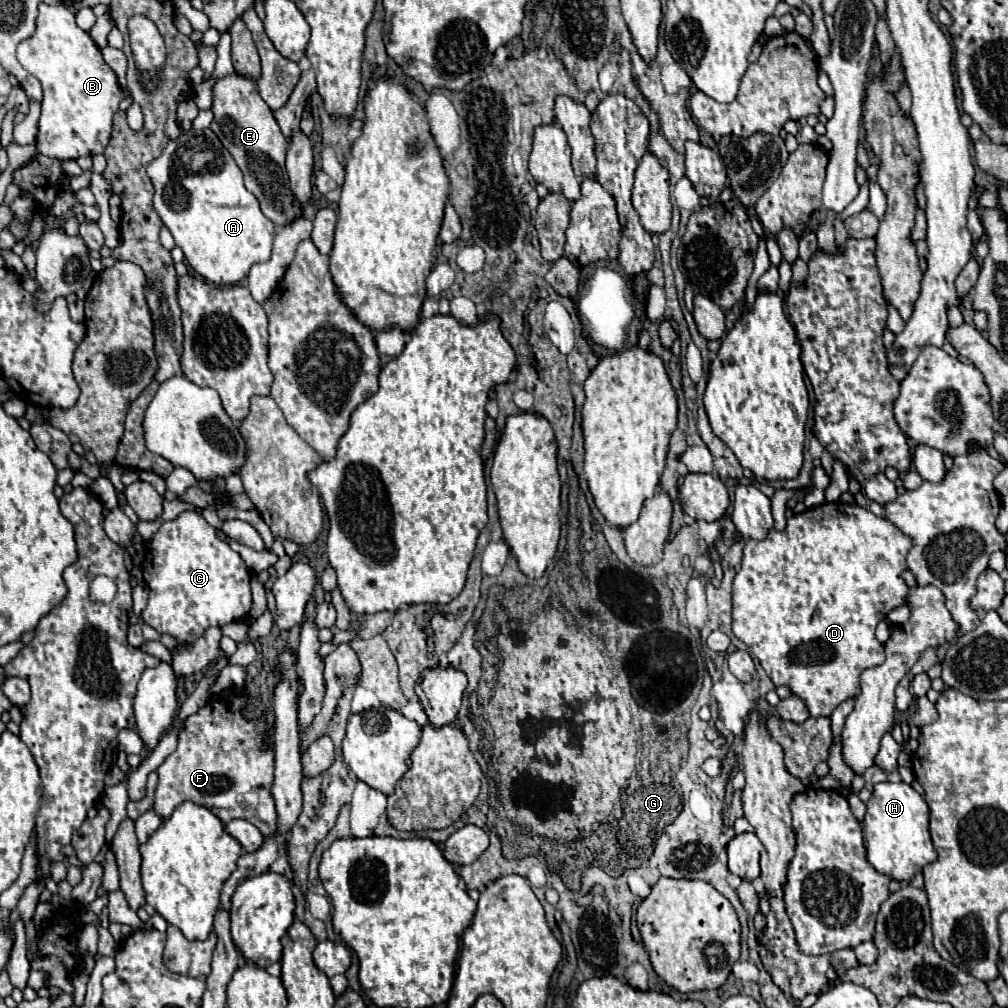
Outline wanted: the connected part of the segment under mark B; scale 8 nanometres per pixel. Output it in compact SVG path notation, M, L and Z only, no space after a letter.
M39 5L35 33L17 47L19 63L41 81L43 101L37 151L55 159L101 155L111 137L111 121L119 111L123 89L115 71L103 61L101 49L87 31L79 29L65 5Z

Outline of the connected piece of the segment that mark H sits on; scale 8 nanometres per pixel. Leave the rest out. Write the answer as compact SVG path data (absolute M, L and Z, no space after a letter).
M877 783L871 799L867 801L867 813L863 819L867 861L879 873L899 881L909 883L925 865L937 859L929 835L929 807L925 799L907 783Z

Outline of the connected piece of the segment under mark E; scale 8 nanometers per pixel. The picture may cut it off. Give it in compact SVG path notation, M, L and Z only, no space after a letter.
M229 73L217 79L213 85L211 111L213 133L237 161L239 169L245 175L245 187L259 199L265 217L269 217L275 225L285 225L297 219L301 215L301 209L293 201L293 193L289 189L289 179L285 171L287 139L283 137L273 117L273 111L257 93L255 81L249 81L239 73Z

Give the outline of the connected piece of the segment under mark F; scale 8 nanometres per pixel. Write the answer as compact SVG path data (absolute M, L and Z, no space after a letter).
M221 693L211 697L205 707L185 719L183 731L177 739L177 749L169 757L165 757L165 761L157 769L159 781L155 787L153 807L163 819L167 819L183 801L193 801L211 809L223 823L233 819L247 819L263 833L263 837L271 837L273 833L277 833L277 809L273 805L273 795L269 793L269 789L273 787L273 747L263 749L263 745L271 737L271 729L265 713L255 719L245 717L247 703L249 697L245 693Z

